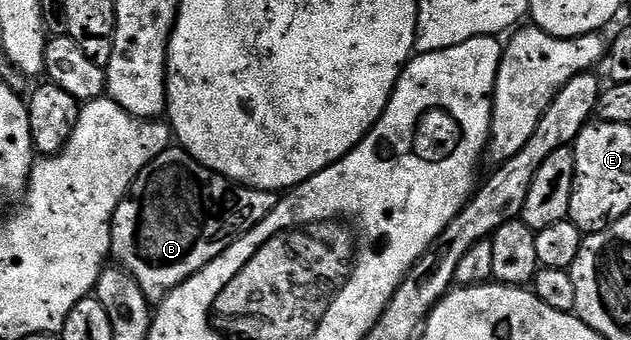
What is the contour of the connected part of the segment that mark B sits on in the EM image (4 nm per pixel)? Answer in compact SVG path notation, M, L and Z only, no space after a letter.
M183 149L163 151L142 169L128 190L128 196L120 202L114 213L111 258L131 273L150 301L165 299L178 285L182 285L182 281L214 261L214 257L221 255L235 239L254 229L254 225L262 222L276 208L277 202L277 192L243 187L231 179L215 175L191 159Z

